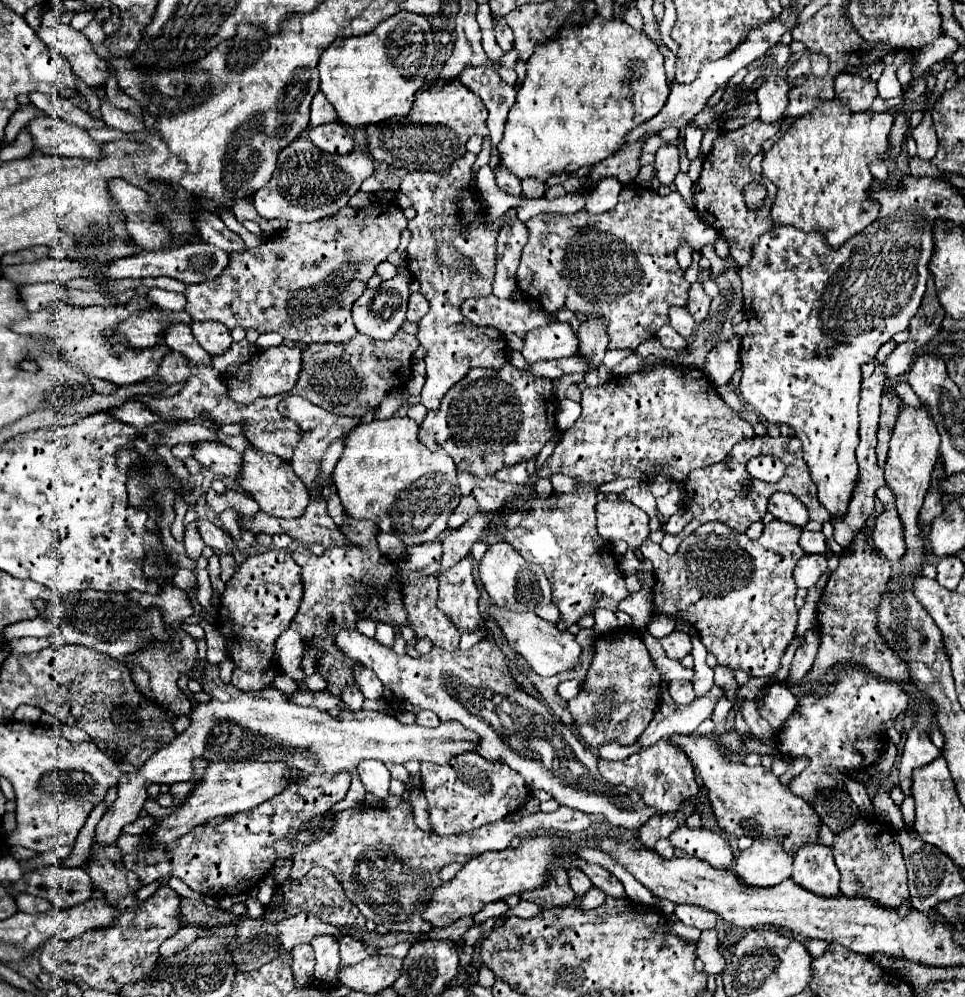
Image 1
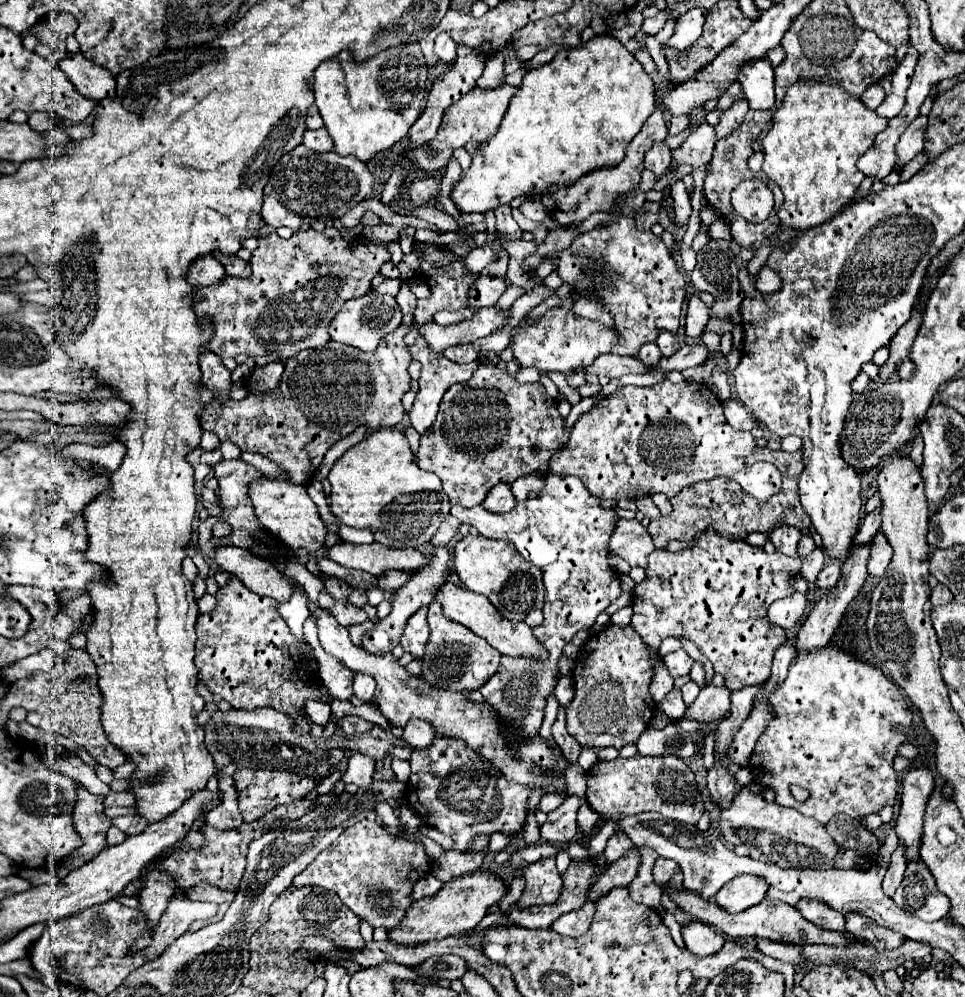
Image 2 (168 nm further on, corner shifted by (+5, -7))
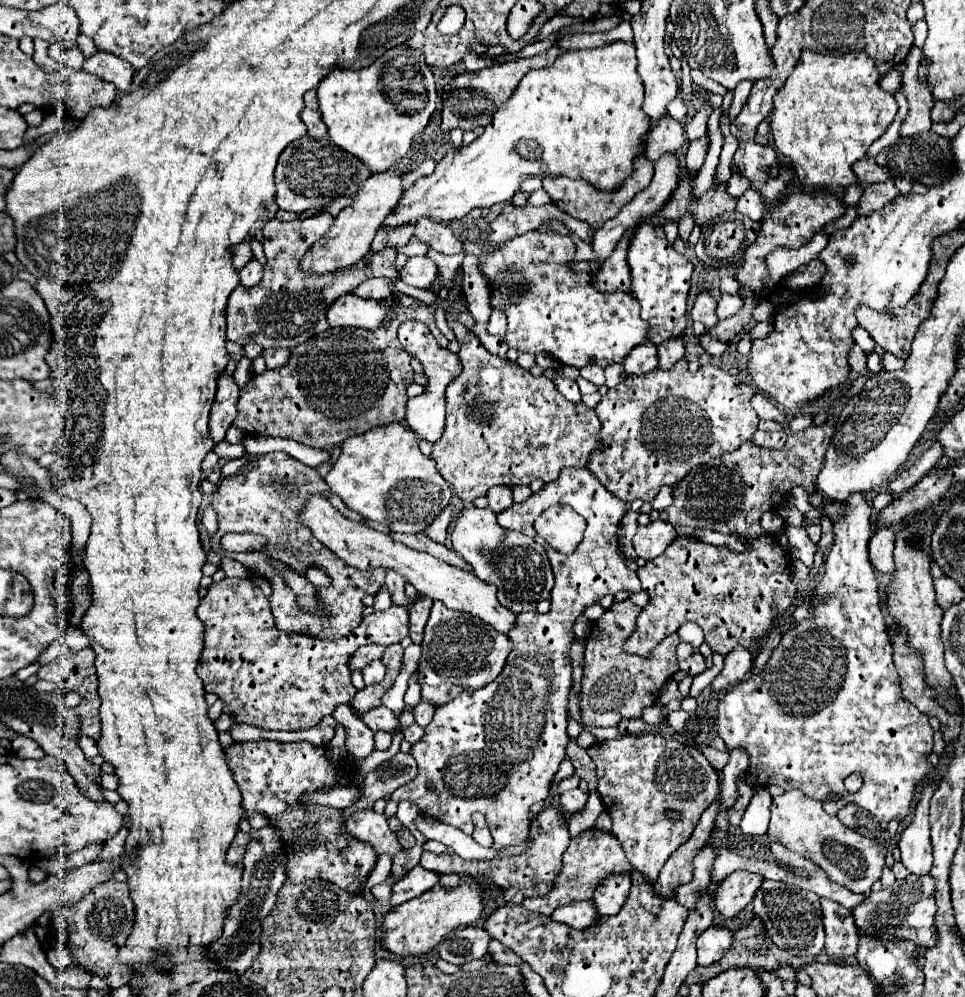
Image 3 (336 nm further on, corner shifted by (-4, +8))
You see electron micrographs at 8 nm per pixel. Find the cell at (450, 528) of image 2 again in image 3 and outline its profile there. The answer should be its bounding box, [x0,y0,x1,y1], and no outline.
[426,505,454,543]

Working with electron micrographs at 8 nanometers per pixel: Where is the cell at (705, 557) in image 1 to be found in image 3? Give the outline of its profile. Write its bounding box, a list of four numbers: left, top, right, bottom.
[626,533,796,657]

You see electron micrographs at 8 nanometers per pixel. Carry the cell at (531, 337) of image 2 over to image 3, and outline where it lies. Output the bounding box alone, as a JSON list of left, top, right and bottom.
[478,231,648,369]

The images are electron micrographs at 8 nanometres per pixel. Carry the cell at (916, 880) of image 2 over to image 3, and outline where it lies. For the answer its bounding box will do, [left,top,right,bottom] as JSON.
[852,875,938,947]

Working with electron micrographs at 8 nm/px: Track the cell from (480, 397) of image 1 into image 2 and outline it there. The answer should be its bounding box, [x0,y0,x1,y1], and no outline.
[417,364,569,508]

